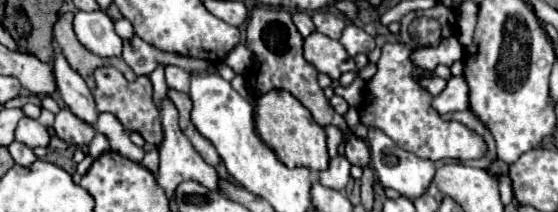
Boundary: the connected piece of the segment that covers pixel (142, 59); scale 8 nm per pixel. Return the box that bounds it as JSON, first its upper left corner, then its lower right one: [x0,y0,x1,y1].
[122,35,210,75]

